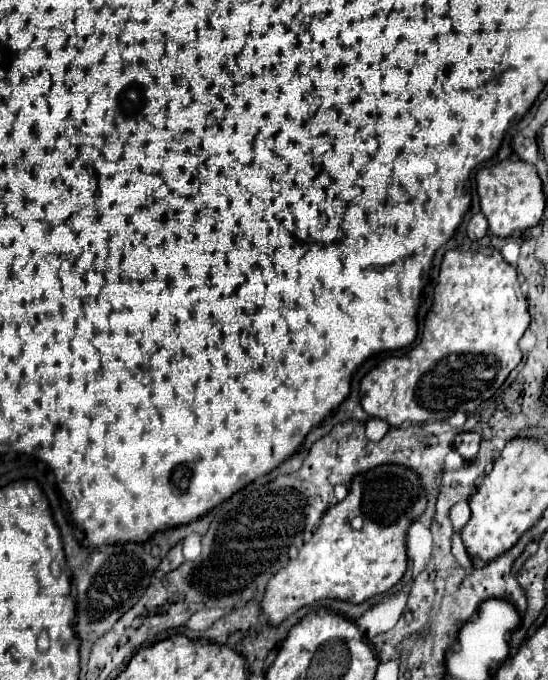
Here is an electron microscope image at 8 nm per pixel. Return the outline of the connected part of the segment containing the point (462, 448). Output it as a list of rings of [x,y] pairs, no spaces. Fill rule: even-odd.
[[[461,432],[455,438],[455,450],[465,458],[465,460],[473,460],[479,452],[479,444],[481,444],[481,436],[477,432]]]

